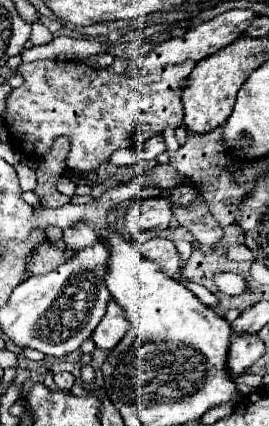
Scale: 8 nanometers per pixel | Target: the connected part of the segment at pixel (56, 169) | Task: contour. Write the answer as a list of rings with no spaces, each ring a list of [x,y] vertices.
[[[60,136],[54,140],[50,154],[46,154],[40,160],[40,166],[36,170],[38,186],[34,190],[42,200],[42,204],[38,208],[58,208],[70,202],[68,196],[60,194],[56,190],[56,182],[60,180],[60,176],[64,172],[64,160],[66,160],[68,152],[70,152],[70,142],[68,142],[68,138]]]

